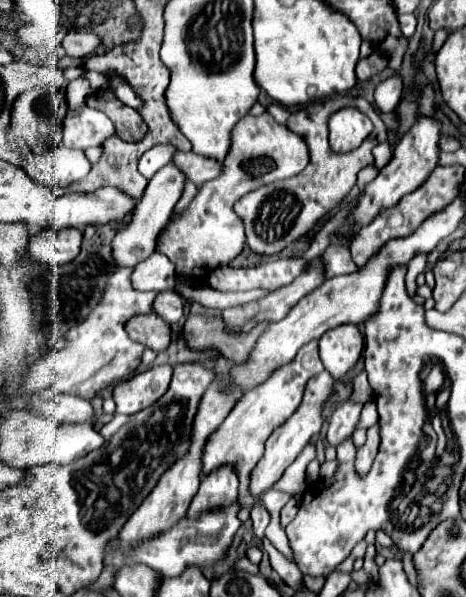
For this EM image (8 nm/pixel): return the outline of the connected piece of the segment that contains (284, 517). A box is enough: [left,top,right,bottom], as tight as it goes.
[281,499,297,529]

